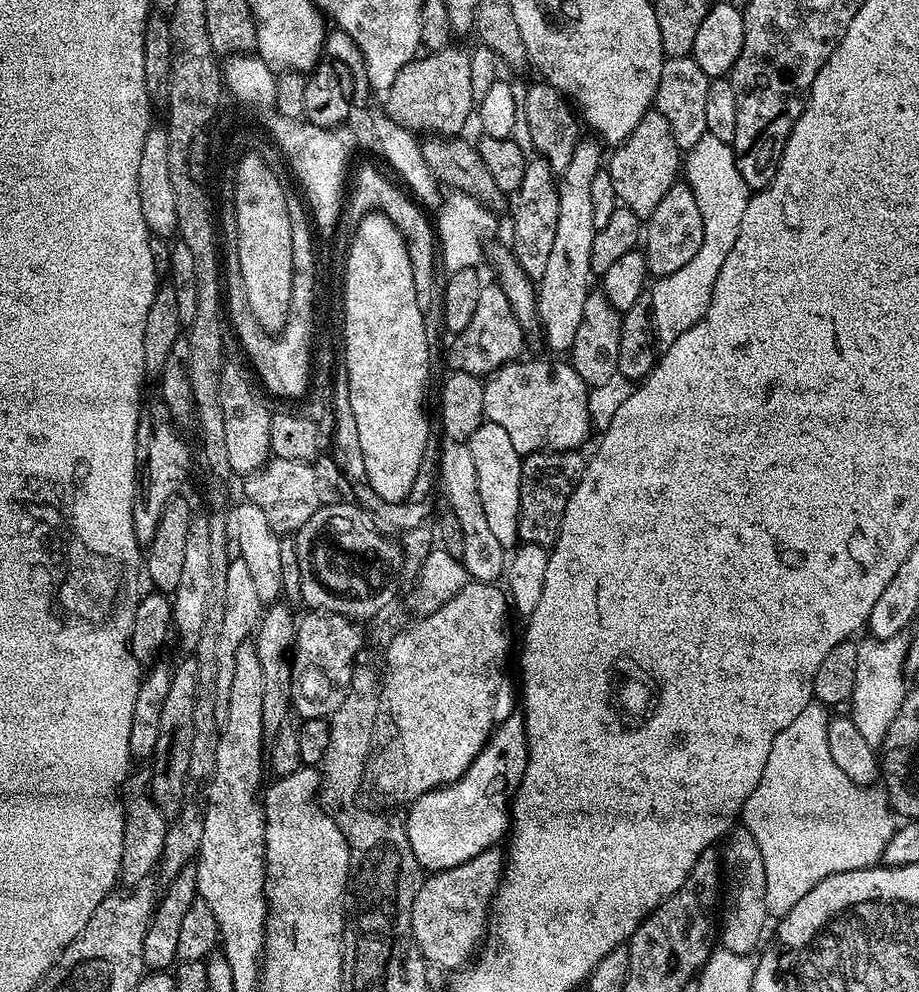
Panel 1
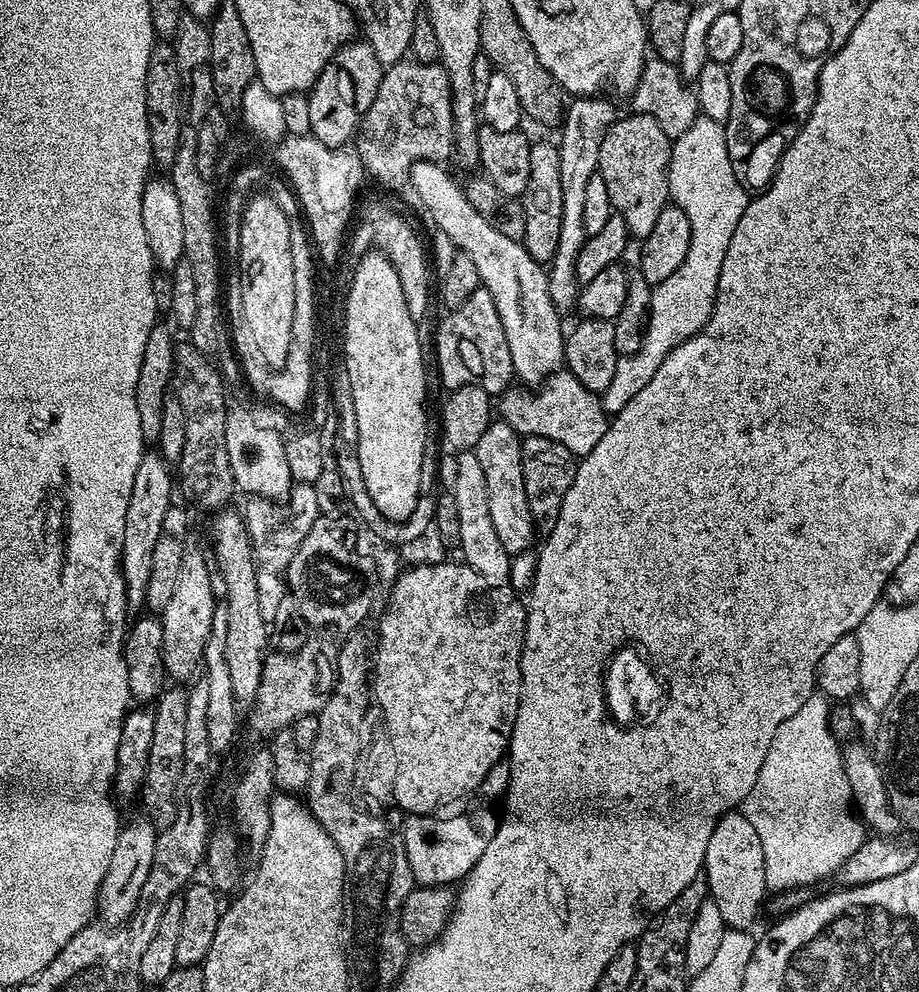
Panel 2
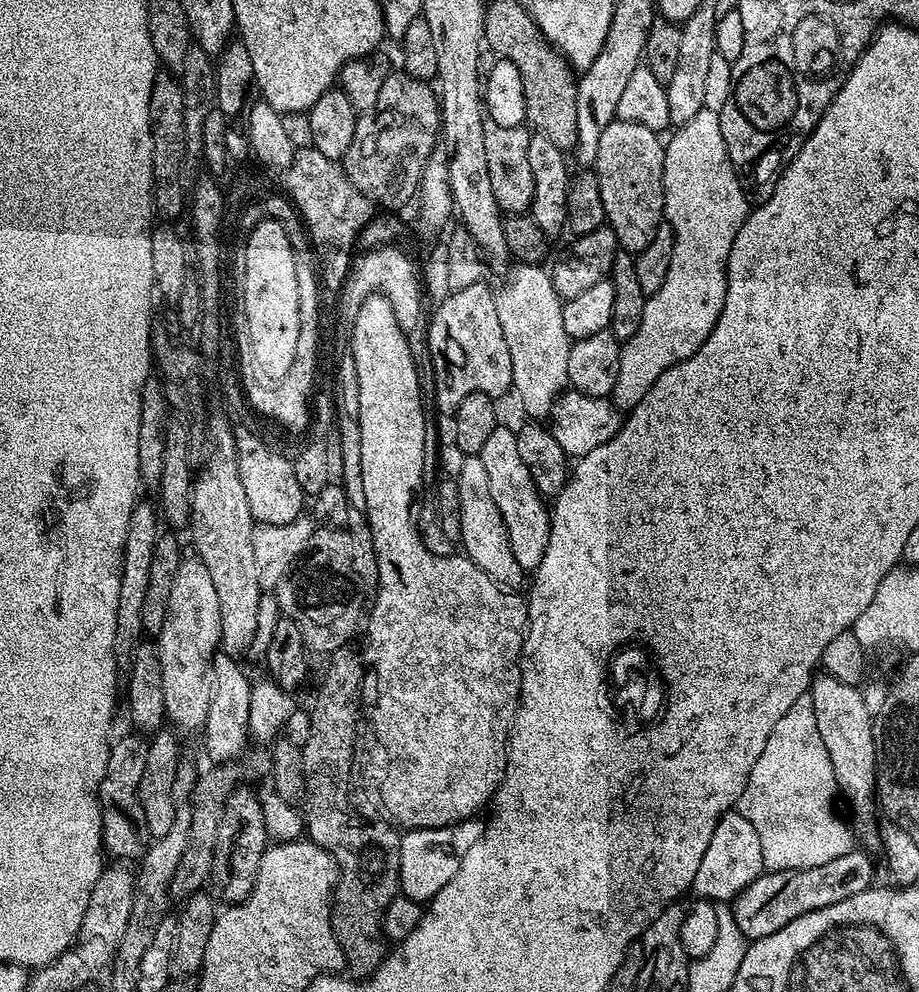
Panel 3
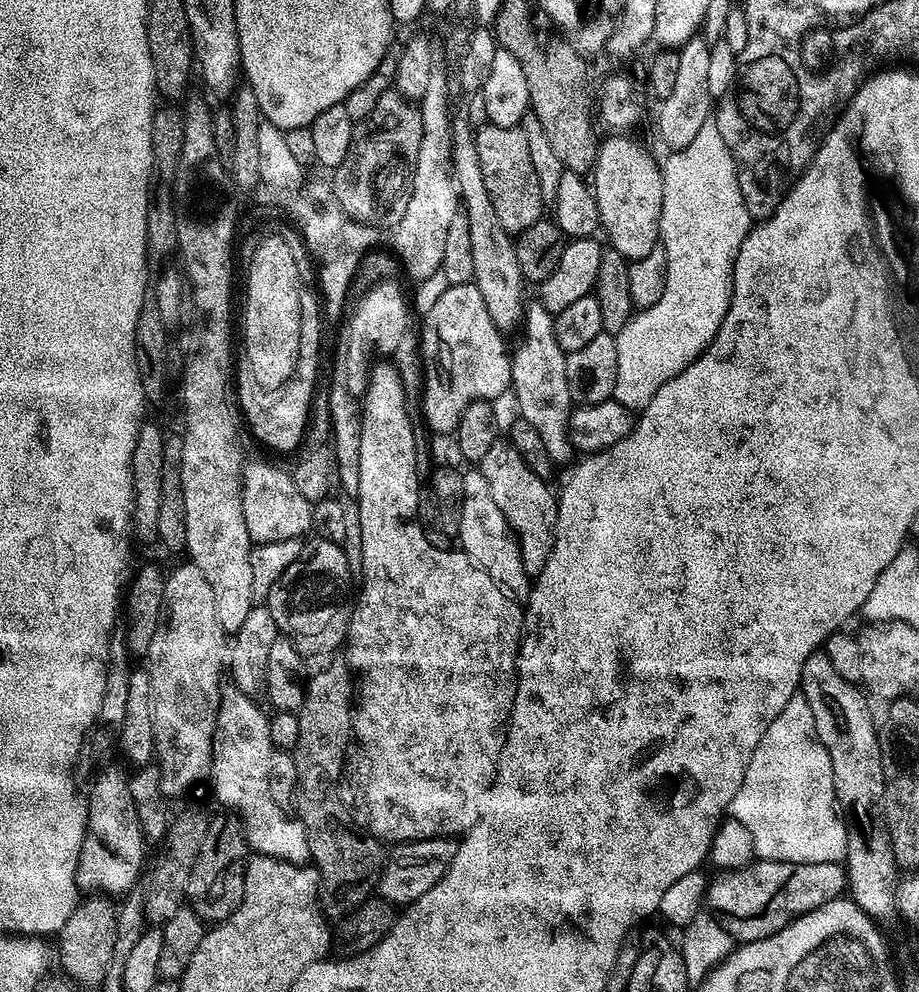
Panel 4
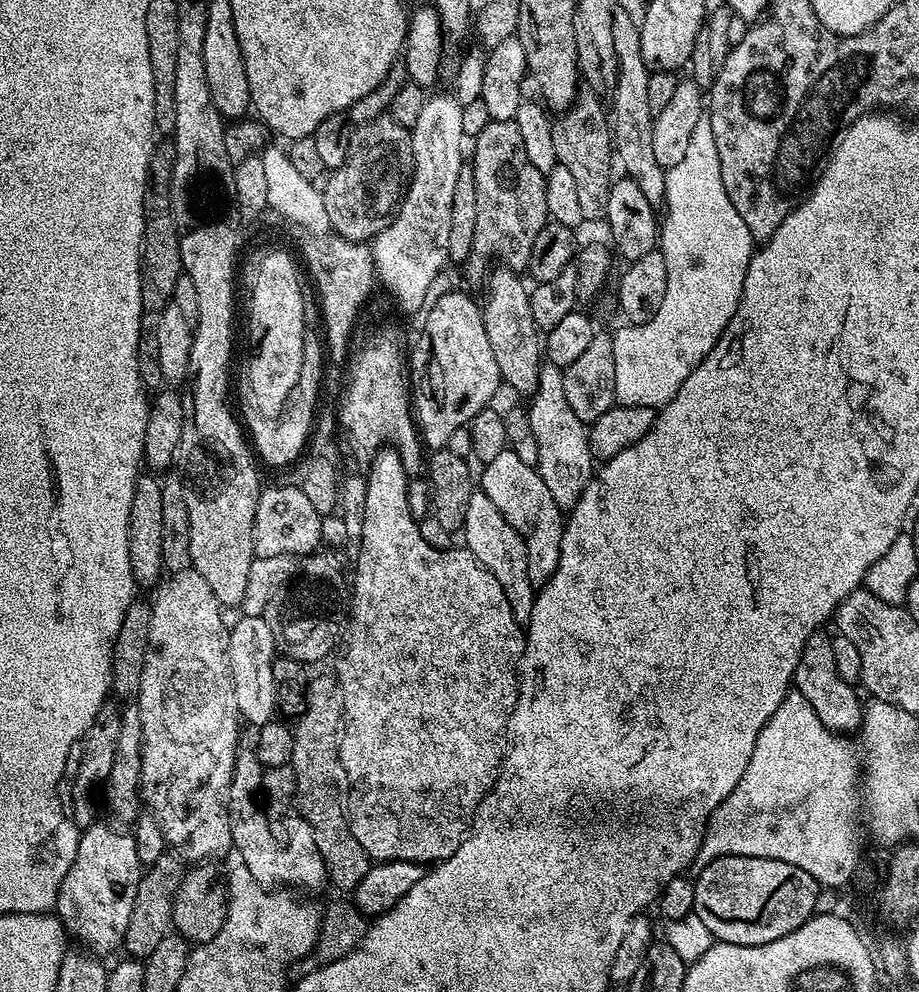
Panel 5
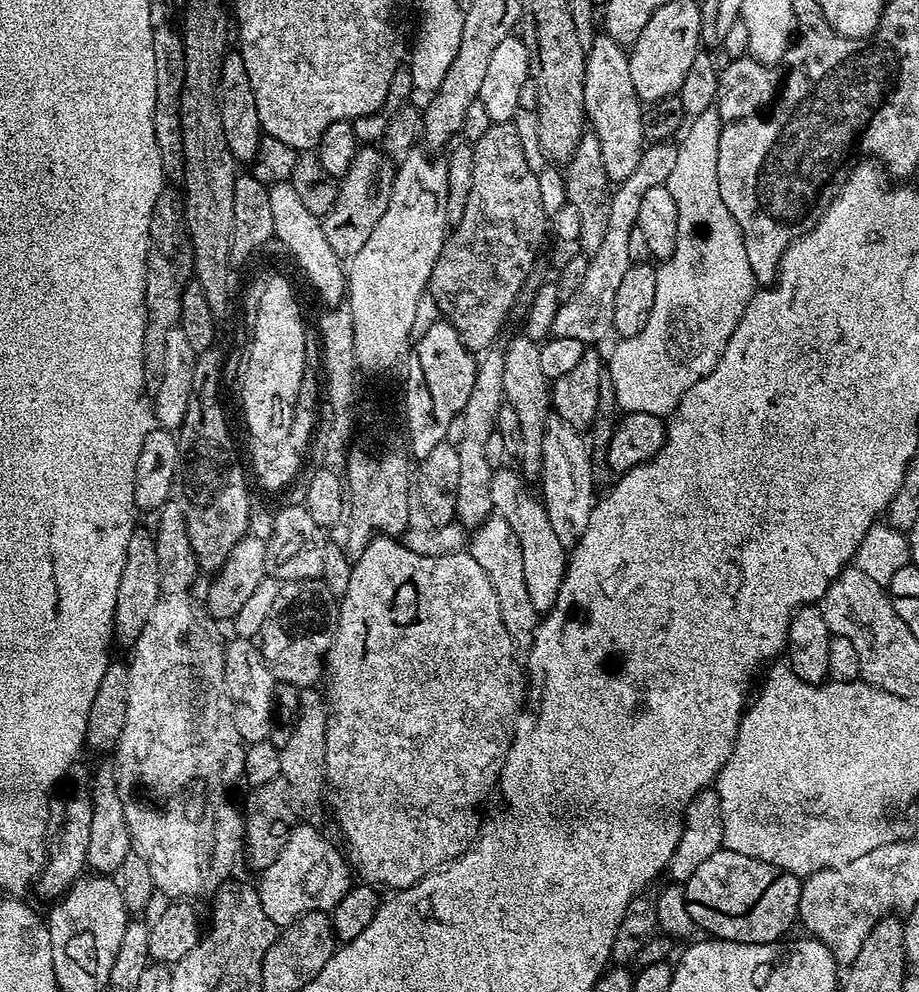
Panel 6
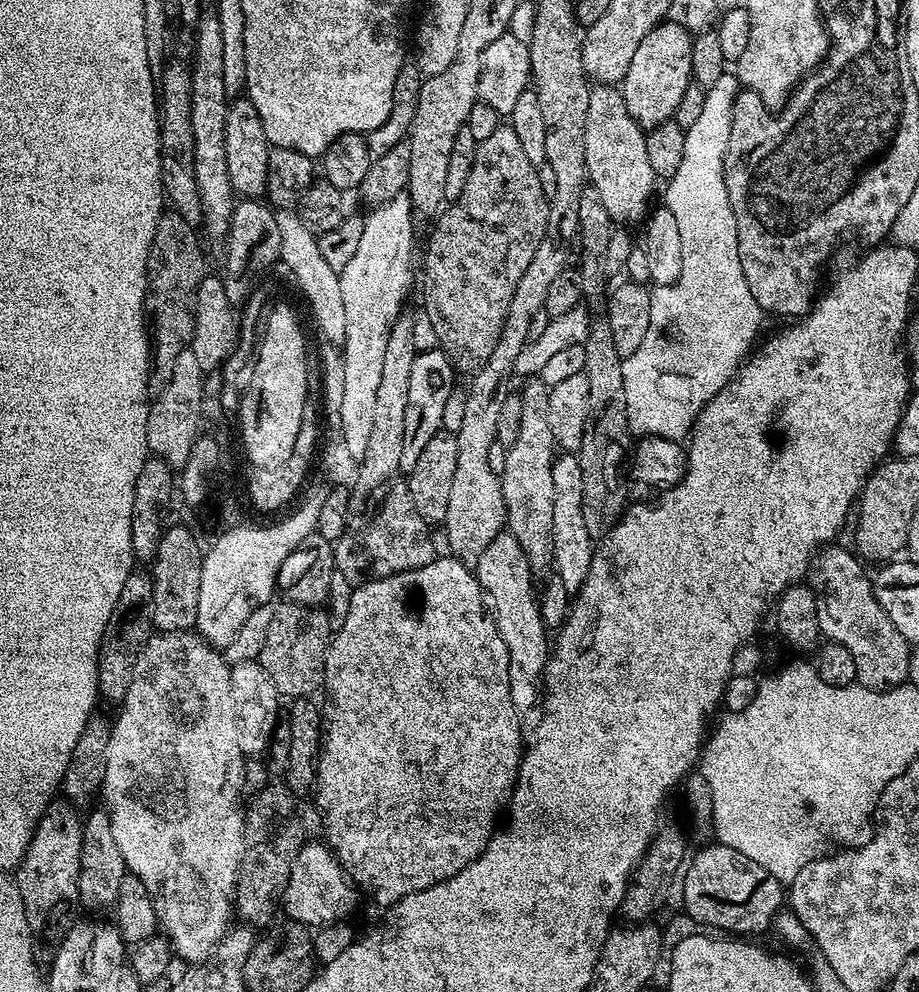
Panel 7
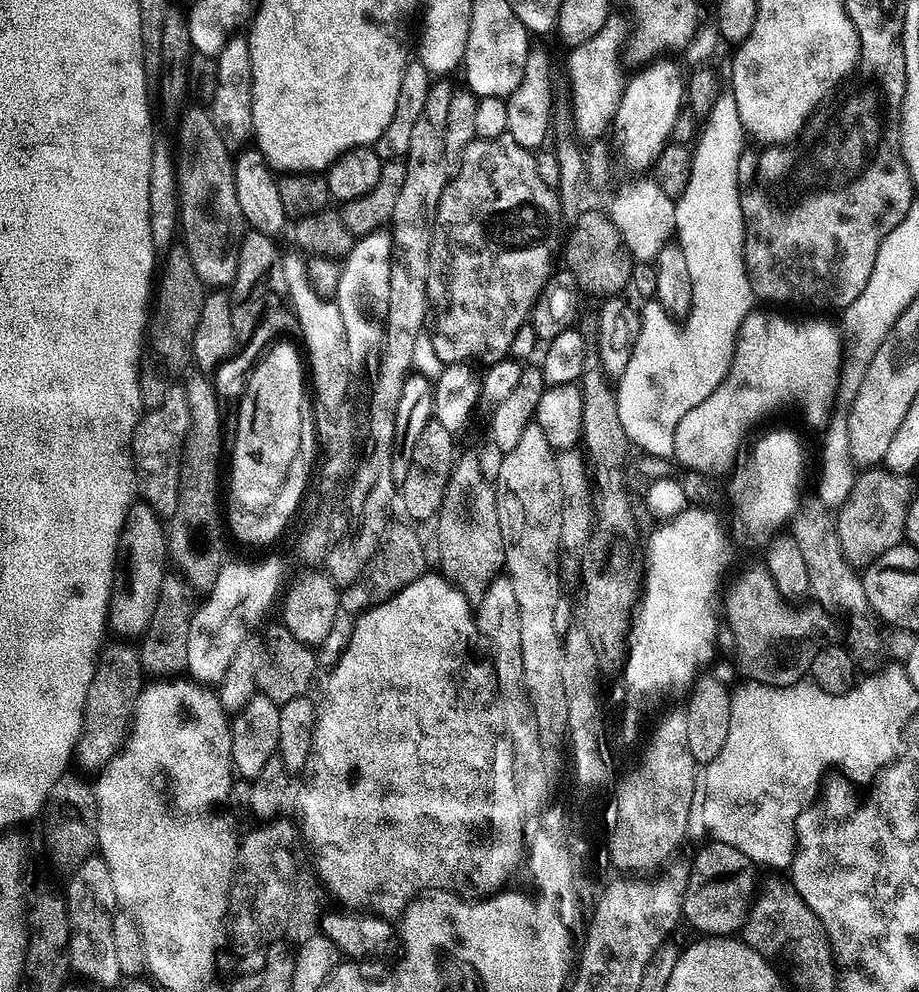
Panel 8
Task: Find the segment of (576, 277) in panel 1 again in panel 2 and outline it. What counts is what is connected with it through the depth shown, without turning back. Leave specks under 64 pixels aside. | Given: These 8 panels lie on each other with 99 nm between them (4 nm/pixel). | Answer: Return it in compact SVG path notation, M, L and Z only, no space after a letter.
M603 95L581 96L573 99L567 105L566 111L562 116L562 127L560 132L560 140L558 139L558 147L560 149L560 157L562 158L562 234L558 234L558 250L554 254L552 263L547 265L550 297L553 298L554 306L561 313L567 314L576 308L576 298L578 295L578 281L575 272L575 262L578 260L579 251L582 250L586 239L584 234L584 226L582 224L582 205L586 195L586 186L590 182L590 178L597 175L599 166L599 151L602 147L602 140L606 137L612 124L618 119L616 108L608 100L603 100Z

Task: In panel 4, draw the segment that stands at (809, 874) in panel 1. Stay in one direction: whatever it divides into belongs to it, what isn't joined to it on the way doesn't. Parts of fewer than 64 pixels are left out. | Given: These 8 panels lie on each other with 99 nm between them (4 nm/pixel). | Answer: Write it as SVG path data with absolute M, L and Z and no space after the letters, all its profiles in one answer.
M792 697L790 702L786 702L782 714L770 722L766 734L762 734L762 742L758 742L750 758L750 766L746 766L746 778L742 778L742 786L738 786L738 794L734 794L732 799L730 816L750 832L754 853L761 860L840 864L845 859L847 830L838 811L832 780L796 780L796 700Z

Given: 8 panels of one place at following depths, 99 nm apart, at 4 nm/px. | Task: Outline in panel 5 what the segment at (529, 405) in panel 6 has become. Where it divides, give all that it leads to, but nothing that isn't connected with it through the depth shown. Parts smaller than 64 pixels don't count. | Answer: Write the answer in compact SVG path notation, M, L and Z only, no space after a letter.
M507 266L493 267L487 277L488 301L483 301L482 311L486 338L490 338L490 347L494 349L501 381L514 386L521 394L532 394L542 367L542 332L536 327L530 310L529 285L524 285L520 276L519 271Z

